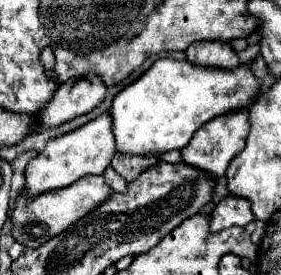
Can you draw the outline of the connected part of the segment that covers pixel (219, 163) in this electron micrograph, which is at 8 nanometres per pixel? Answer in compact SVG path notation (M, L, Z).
M248 109L216 117L208 121L204 127L200 127L192 137L190 145L182 149L182 163L208 173L210 177L220 179L226 173L230 161L244 149L246 135L248 135Z

